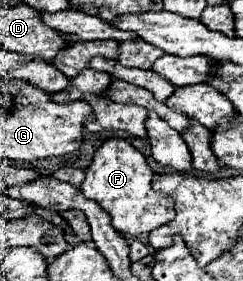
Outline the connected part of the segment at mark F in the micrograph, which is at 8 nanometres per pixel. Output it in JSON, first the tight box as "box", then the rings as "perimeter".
{"box":[81,138,175,236],"perimeter":[[[109,138],[105,140],[93,154],[93,162],[85,170],[85,180],[81,190],[87,198],[99,202],[99,206],[111,216],[111,224],[123,236],[139,236],[149,234],[157,226],[163,226],[175,218],[175,204],[163,192],[155,192],[151,188],[153,172],[145,160],[145,156],[131,146],[127,140]]]}

